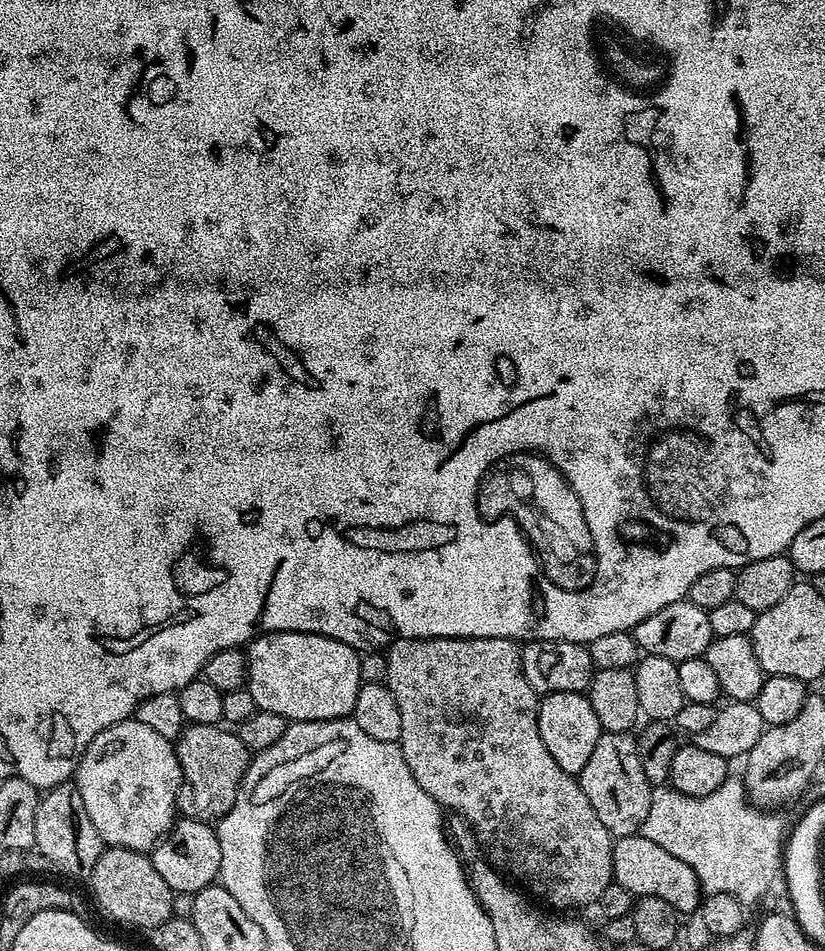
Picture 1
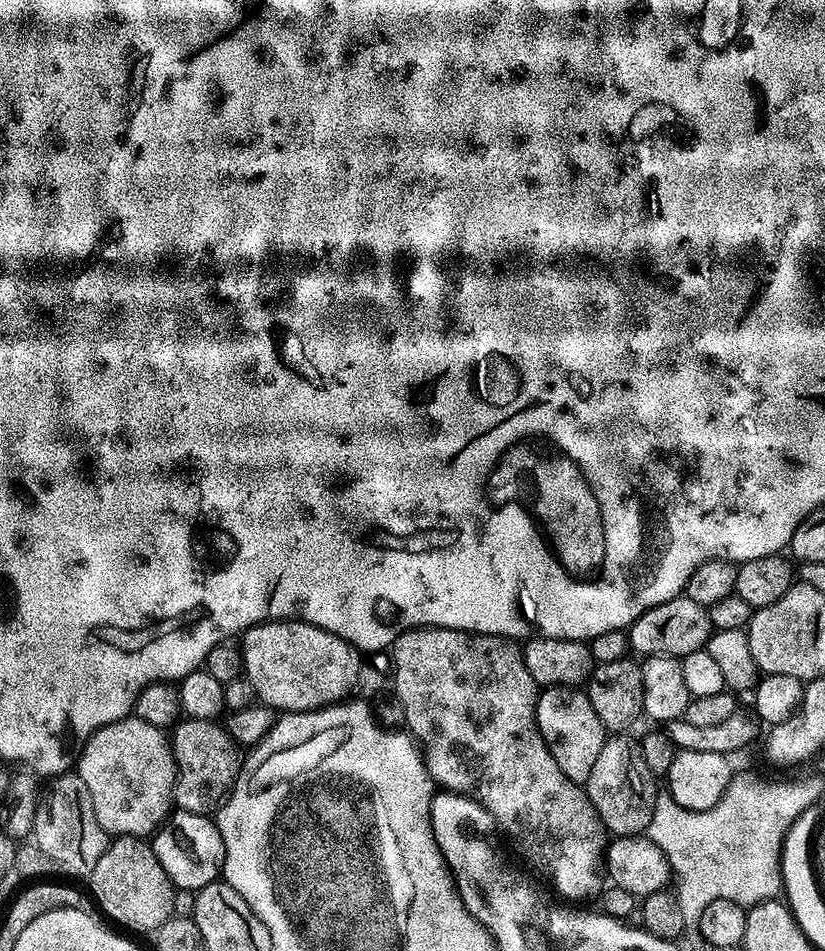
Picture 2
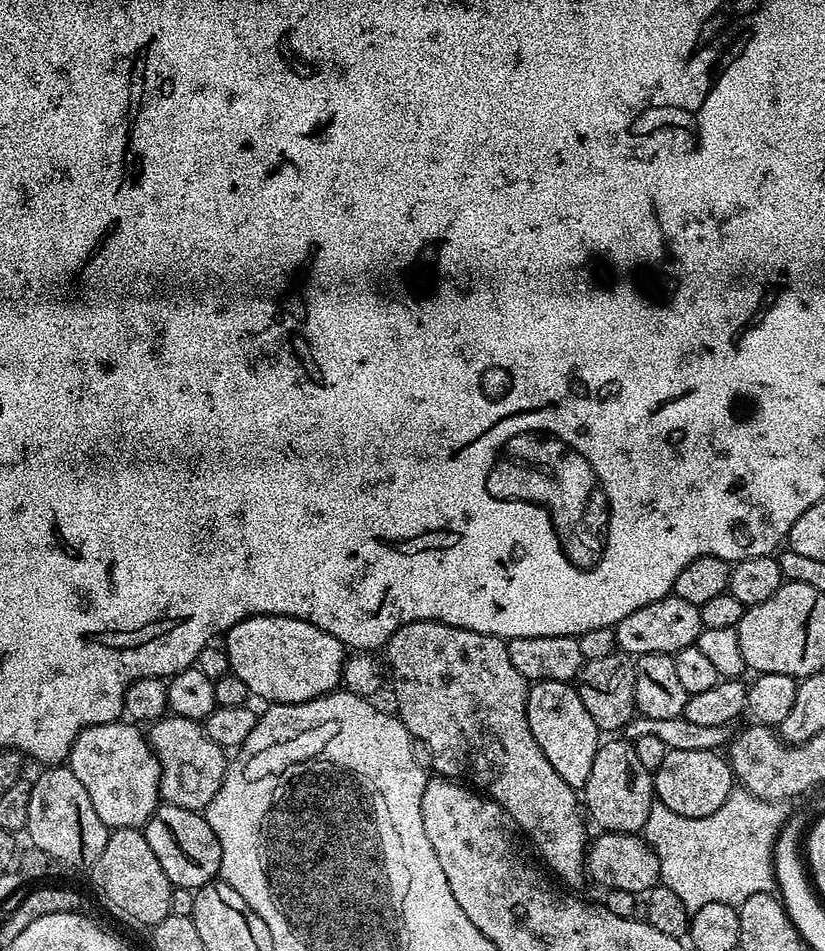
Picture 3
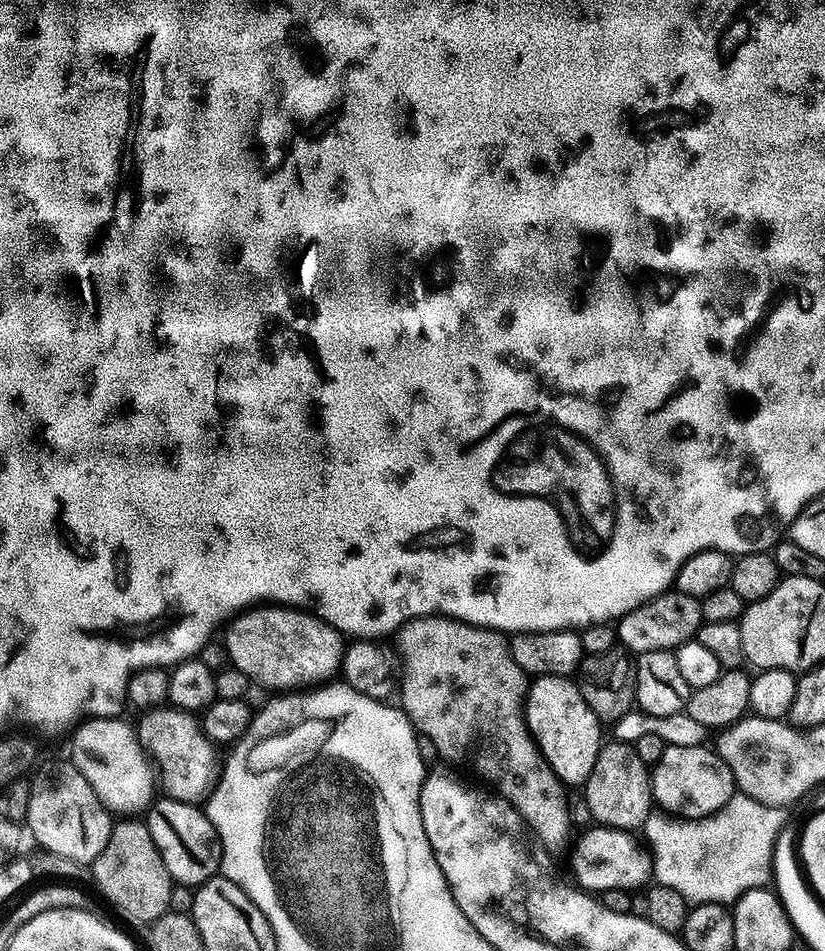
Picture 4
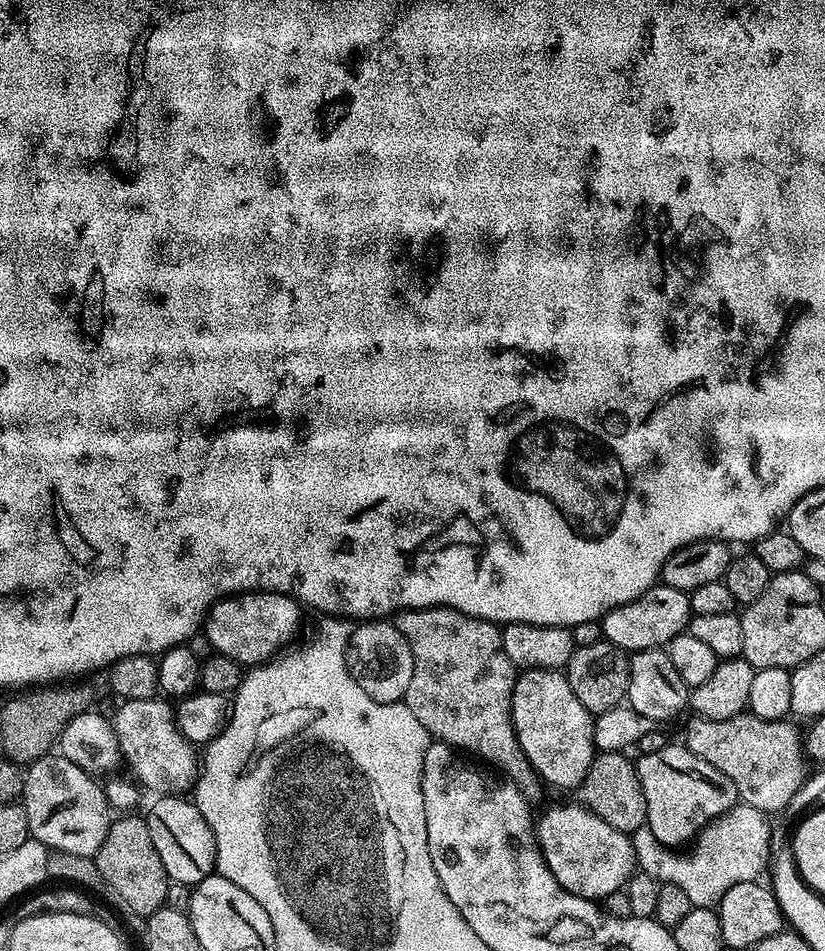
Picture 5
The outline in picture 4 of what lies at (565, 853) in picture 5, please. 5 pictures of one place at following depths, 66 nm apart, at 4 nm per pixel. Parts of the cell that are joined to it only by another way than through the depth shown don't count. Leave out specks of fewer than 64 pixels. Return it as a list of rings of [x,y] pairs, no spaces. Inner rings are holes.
[[[603,826],[591,827],[577,838],[576,849],[572,852],[572,872],[577,880],[575,883],[589,894],[602,894],[615,888],[643,889],[653,875],[649,849],[639,840],[640,845],[632,837],[635,835],[631,831]]]

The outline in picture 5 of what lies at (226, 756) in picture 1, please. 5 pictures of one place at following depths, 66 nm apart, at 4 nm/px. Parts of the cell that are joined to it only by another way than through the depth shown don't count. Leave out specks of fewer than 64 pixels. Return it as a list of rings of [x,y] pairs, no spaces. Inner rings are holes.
[[[153,698],[151,700],[126,700],[119,706],[121,708],[117,710],[116,716],[114,715],[116,741],[120,743],[121,757],[126,761],[126,764],[128,760],[133,774],[137,776],[135,779],[145,789],[148,787],[152,794],[164,794],[167,792],[172,794],[187,793],[187,788],[189,791],[198,779],[198,752],[194,745],[180,732],[180,727],[174,719],[173,705],[167,699]]]

